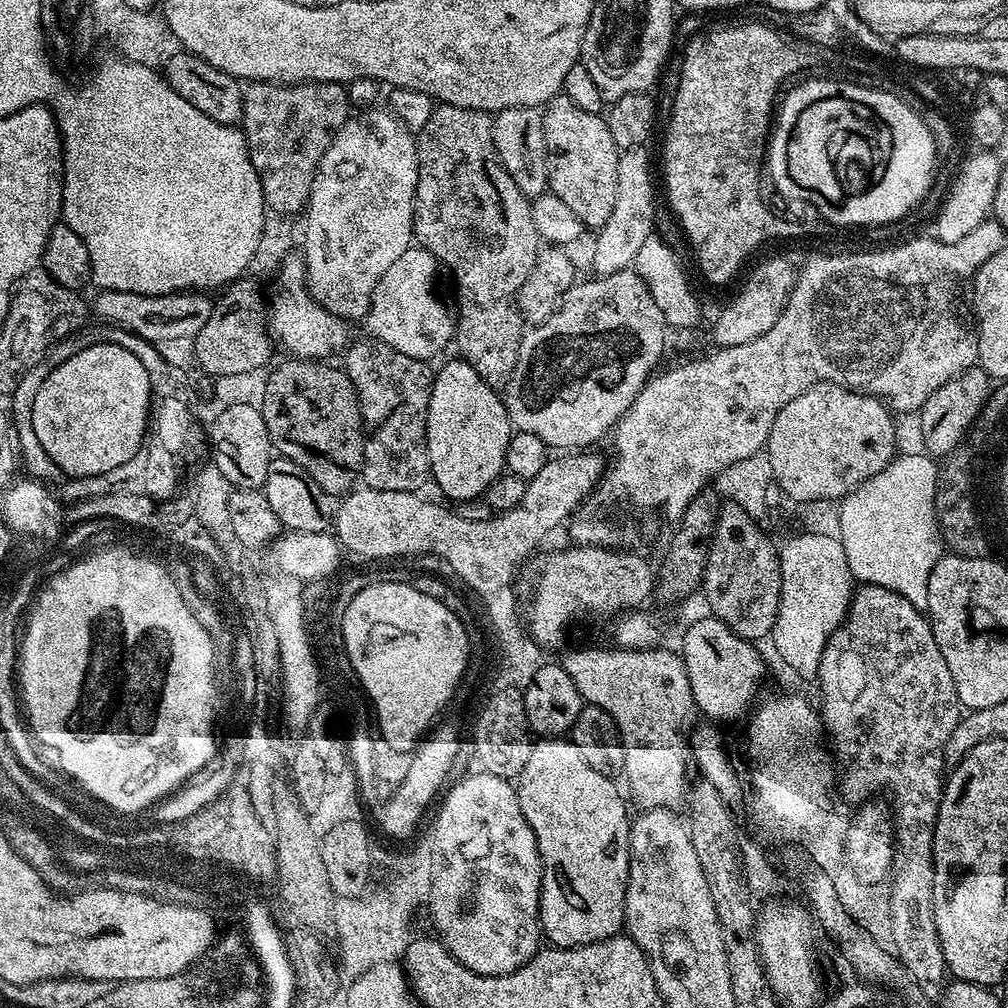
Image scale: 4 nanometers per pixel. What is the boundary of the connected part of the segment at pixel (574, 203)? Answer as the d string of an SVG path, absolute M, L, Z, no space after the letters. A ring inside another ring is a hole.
M563 94L543 105L548 151L548 187L589 229L599 230L610 218L619 194L619 158L603 115L582 110Z

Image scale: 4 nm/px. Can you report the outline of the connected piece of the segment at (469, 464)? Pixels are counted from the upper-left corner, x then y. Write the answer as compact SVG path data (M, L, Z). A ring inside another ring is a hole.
M455 358L449 364L435 369L432 378L432 393L428 407L428 457L432 467L431 479L455 502L479 500L484 492L505 471L504 451L513 434L512 421L504 405L501 393L492 388L463 358Z

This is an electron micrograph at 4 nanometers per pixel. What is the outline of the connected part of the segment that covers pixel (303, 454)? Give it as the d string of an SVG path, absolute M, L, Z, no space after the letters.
M303 358L284 359L288 360L282 361L269 376L268 382L264 386L264 398L258 406L262 418L266 422L266 430L272 439L273 449L275 449L283 459L298 462L298 466L302 466L308 471L310 478L314 478L314 482L318 482L318 486L322 486L322 490L326 490L329 496L333 498L339 497L339 492L342 492L341 494L347 493L349 489L356 484L354 482L358 480L364 466L364 438L366 433L364 431L364 419L360 413L360 399L356 393L356 387L343 367L337 366L337 368L331 368L328 362L321 362L320 360L306 360Z

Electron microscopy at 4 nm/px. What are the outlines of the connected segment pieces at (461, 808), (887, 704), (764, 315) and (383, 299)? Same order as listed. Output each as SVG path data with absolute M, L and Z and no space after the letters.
M476 770L473 776L454 784L447 789L448 797L446 792L439 805L444 816L435 813L440 819L440 828L436 828L436 852L440 852L440 858L426 897L428 912L432 915L433 926L440 931L440 943L458 962L462 962L462 966L483 976L509 976L542 948L540 887L544 864L540 860L538 842L522 814L513 781Z
M860 584L853 591L847 616L822 650L815 679L820 682L818 711L822 728L827 739L828 736L832 739L831 747L839 771L840 768L844 771L838 776L838 792L855 806L871 801L875 792L892 795L890 808L894 813L894 847L890 887L887 889L891 895L891 947L911 983L920 987L925 995L939 997L950 973L942 954L942 942L938 942L938 926L934 926L932 839L946 783L944 747L962 715L962 705L954 690L954 678L950 678L946 658L942 658L938 642L934 642L932 626L924 612L906 602L902 594L894 594L894 590Z
M770 258L760 263L743 284L740 292L729 299L727 310L718 314L713 321L715 347L729 348L753 341L766 333L784 312L785 303L795 287L795 267L782 258Z
M413 246L382 274L375 286L371 308L364 319L371 337L386 342L407 357L425 362L447 343L451 343L455 335L455 319L453 313L444 311L434 302L432 284L436 268L438 269L436 256L422 247Z

